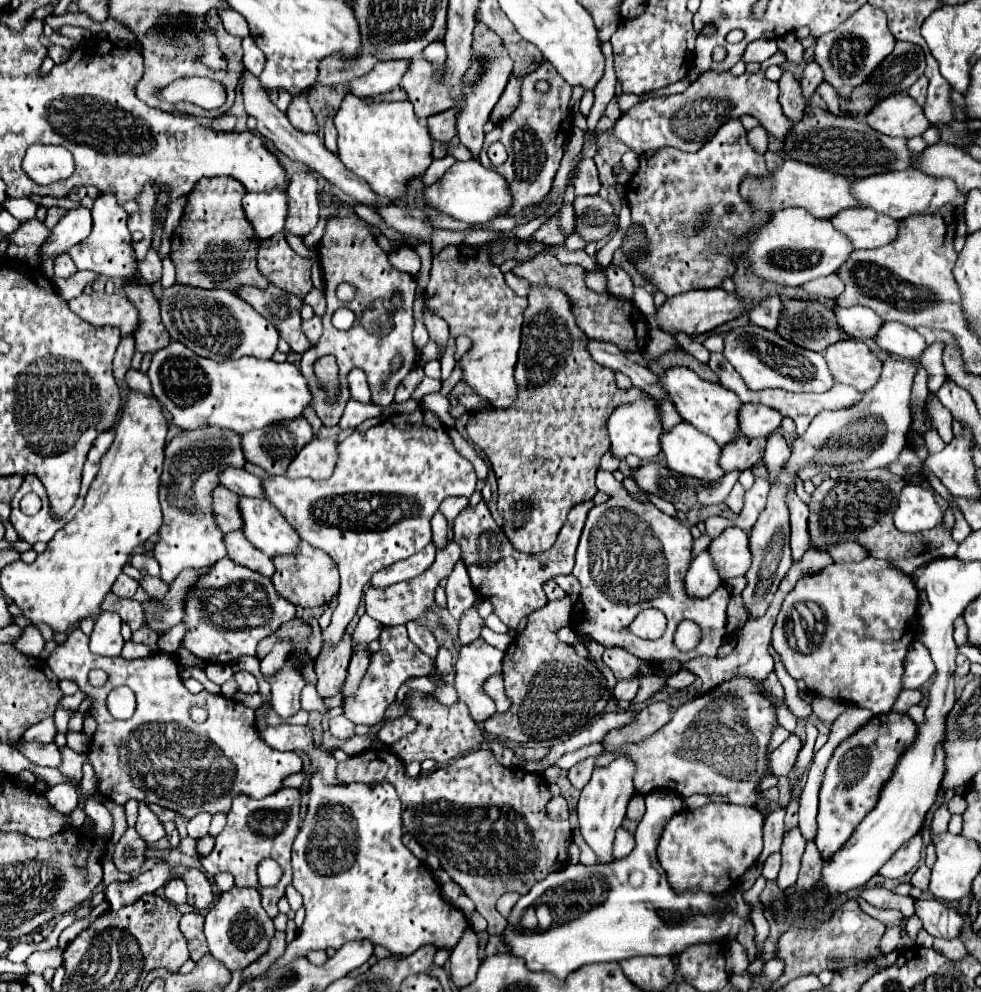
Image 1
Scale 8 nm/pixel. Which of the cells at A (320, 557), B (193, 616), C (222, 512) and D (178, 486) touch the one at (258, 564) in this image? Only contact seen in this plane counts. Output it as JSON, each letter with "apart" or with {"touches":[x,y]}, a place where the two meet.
{"A":{"touches":[274,568]},"B":{"touches":[248,568]},"C":{"touches":[233,531]},"D":{"touches":[225,545]}}

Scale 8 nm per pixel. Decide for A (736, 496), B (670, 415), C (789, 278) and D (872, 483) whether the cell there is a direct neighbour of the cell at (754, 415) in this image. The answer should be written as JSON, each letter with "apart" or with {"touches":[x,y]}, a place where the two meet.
{"A":"apart","B":"apart","C":"apart","D":"apart"}

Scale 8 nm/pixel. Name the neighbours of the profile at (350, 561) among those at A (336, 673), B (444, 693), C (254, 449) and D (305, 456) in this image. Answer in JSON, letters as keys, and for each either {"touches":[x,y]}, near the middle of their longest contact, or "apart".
{"A":{"touches":[339,642]},"B":"apart","C":{"touches":[277,475]},"D":{"touches":[318,479]}}

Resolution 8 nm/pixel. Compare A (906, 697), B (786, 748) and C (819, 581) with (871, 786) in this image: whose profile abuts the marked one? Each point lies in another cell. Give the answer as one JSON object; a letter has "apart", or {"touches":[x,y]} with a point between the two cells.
{"A":{"touches":[899,711]},"B":"apart","C":{"touches":[881,713]}}

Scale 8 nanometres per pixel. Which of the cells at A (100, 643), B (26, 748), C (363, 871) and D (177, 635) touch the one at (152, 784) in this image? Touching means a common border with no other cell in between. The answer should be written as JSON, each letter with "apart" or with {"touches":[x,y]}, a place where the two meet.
{"A":{"touches":[97,653]},"B":{"touches":[60,757]},"C":{"touches":[270,746]},"D":{"touches":[167,653]}}

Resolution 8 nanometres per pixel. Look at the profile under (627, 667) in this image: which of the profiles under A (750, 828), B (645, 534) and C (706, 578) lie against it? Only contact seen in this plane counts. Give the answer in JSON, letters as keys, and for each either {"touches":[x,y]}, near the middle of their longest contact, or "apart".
{"A":"apart","B":{"touches":[625,650]},"C":"apart"}

